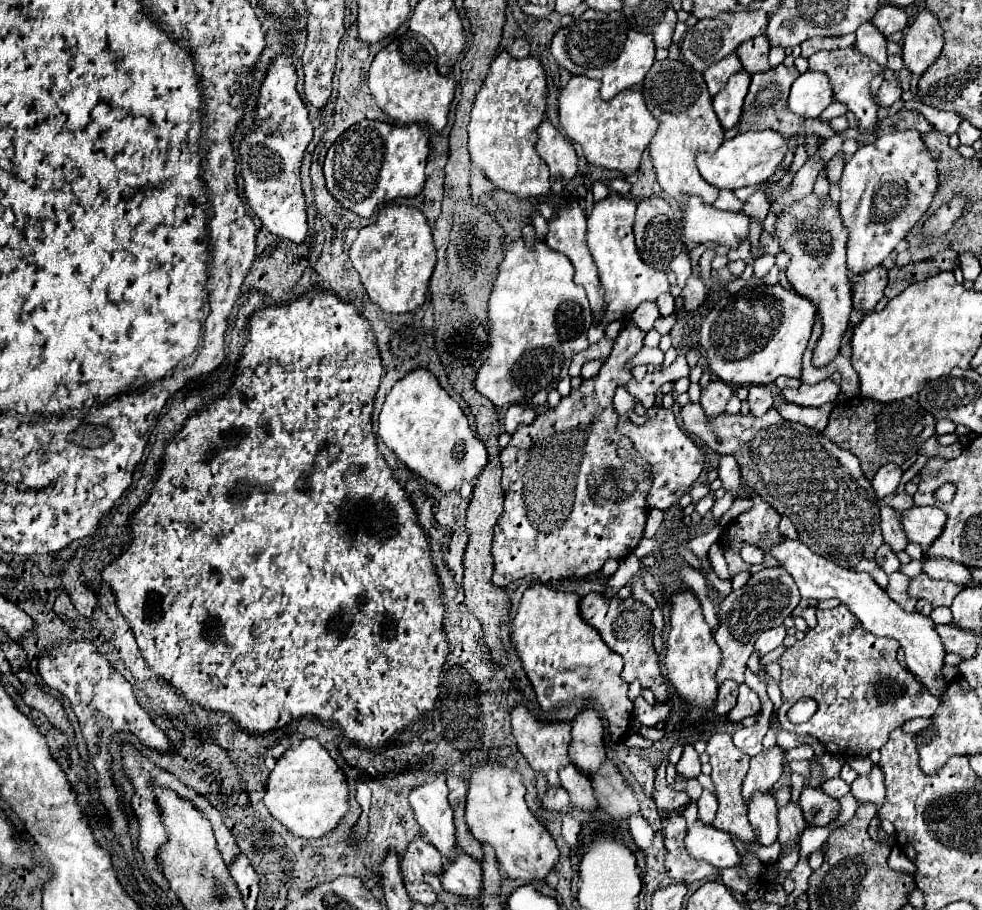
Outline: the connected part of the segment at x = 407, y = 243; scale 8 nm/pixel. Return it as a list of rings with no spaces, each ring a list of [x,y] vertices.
[[[394,203],[384,205],[376,223],[360,229],[350,249],[350,259],[374,305],[378,305],[384,313],[412,313],[424,303],[428,279],[436,263],[430,225],[414,207]]]

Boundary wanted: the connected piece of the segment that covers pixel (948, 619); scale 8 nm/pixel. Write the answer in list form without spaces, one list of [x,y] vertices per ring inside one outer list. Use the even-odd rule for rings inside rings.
[[[938,607],[938,609],[934,609],[934,611],[930,613],[930,619],[932,619],[936,625],[940,625],[940,623],[948,625],[948,623],[952,623],[952,613],[950,613],[948,607]]]

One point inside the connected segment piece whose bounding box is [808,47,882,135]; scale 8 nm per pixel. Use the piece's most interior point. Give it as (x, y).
(850, 72)

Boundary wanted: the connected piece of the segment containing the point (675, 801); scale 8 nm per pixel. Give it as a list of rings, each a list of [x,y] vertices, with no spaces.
[[[662,763],[656,771],[656,781],[654,781],[654,801],[658,805],[658,809],[662,811],[676,811],[684,805],[690,803],[690,797],[684,791],[674,791],[666,779],[664,779],[664,771],[666,771],[666,763]]]

